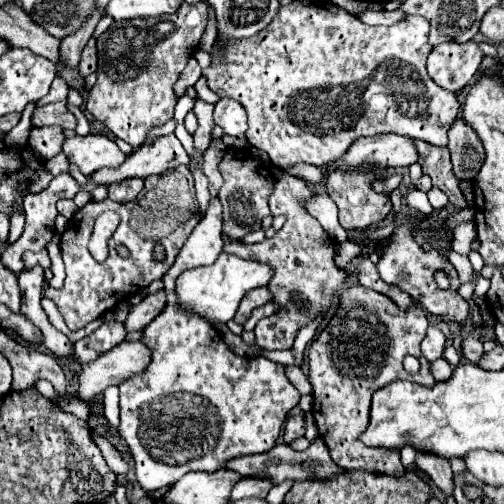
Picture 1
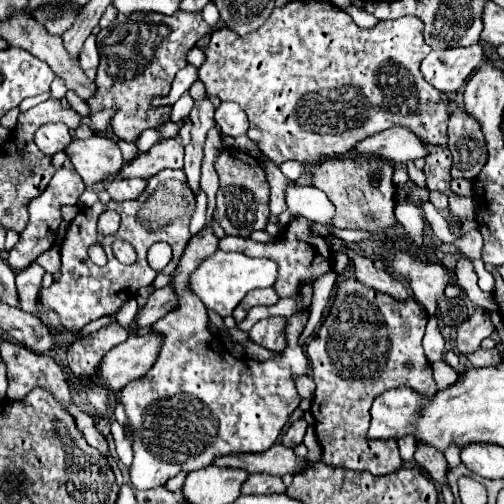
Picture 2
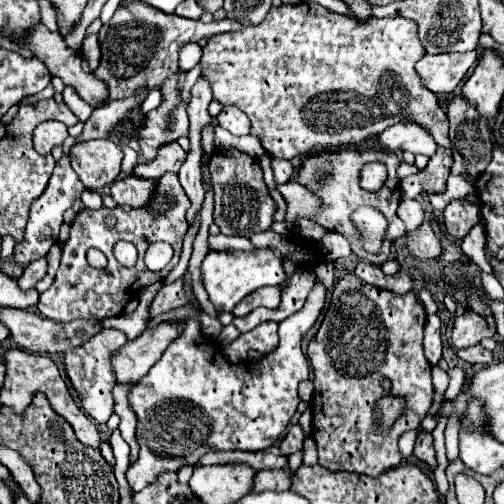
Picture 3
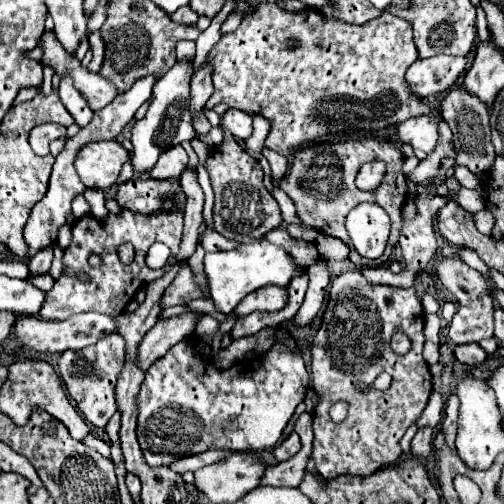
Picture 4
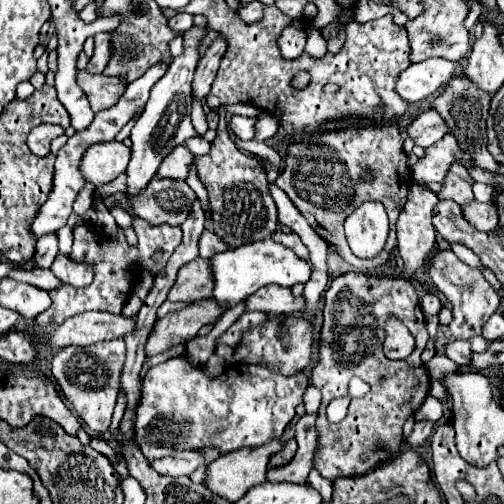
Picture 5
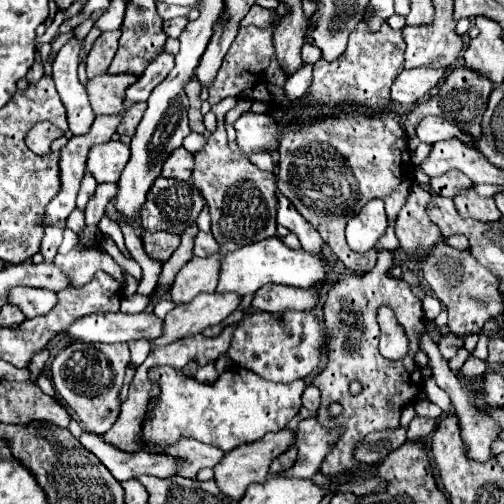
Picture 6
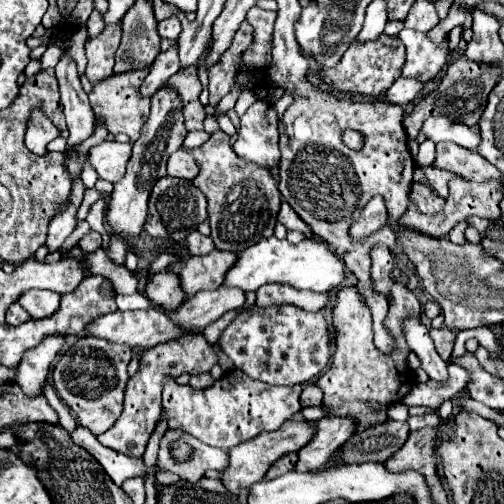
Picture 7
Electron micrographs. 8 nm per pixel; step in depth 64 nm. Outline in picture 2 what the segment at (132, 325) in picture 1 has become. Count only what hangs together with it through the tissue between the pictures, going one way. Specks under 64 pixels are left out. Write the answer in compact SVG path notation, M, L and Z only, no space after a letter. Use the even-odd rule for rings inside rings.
M164 286L160 290L154 290L146 306L138 312L136 322L140 328L152 326L156 320L164 318L172 308L176 308L176 294L172 292L172 286Z

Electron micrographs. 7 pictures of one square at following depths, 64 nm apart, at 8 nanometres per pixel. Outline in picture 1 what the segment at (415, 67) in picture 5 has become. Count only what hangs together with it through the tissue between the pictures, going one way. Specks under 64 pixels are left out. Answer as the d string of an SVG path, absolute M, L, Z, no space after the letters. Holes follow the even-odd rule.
M472 40L468 44L444 42L432 48L426 60L428 76L448 92L460 92L474 78L484 52Z

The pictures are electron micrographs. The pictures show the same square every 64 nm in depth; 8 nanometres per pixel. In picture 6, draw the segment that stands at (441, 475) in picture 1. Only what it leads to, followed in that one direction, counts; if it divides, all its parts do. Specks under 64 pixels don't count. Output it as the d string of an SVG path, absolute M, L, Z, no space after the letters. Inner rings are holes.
M416 416L410 426L408 426L408 440L414 438L424 438L436 430L436 420L434 418L420 418Z

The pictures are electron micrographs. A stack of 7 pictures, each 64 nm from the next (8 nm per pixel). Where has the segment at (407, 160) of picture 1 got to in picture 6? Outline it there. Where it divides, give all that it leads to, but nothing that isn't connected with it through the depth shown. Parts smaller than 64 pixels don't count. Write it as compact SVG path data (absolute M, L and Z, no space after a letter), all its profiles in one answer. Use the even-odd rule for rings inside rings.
M426 116L418 124L416 134L418 134L420 142L426 142L426 144L436 144L436 142L448 140L448 138L458 138L460 142L464 142L468 146L474 144L474 136L460 132L460 128L456 128L454 124L448 124L448 120L444 120L444 118L436 118L436 116Z

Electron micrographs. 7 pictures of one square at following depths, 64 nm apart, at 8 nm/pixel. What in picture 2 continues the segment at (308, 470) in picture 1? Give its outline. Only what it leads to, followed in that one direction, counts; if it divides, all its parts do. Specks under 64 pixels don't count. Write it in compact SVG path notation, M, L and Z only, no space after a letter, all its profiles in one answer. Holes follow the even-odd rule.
M274 444L272 448L256 454L226 454L214 460L216 466L230 466L230 468L244 468L250 474L266 472L272 476L284 476L288 472L296 474L310 462L298 460L292 452L292 448L286 448L282 444Z

